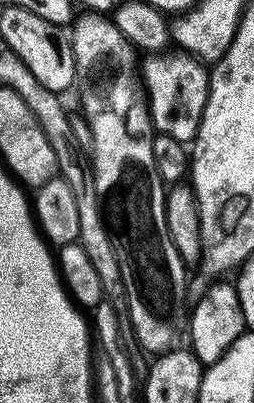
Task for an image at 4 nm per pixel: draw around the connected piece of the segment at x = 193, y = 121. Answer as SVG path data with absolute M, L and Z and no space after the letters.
M188 52L167 53L154 53L143 62L143 81L147 89L149 113L153 115L153 125L160 133L175 136L175 140L189 144L196 139L205 111L210 71L206 63Z

